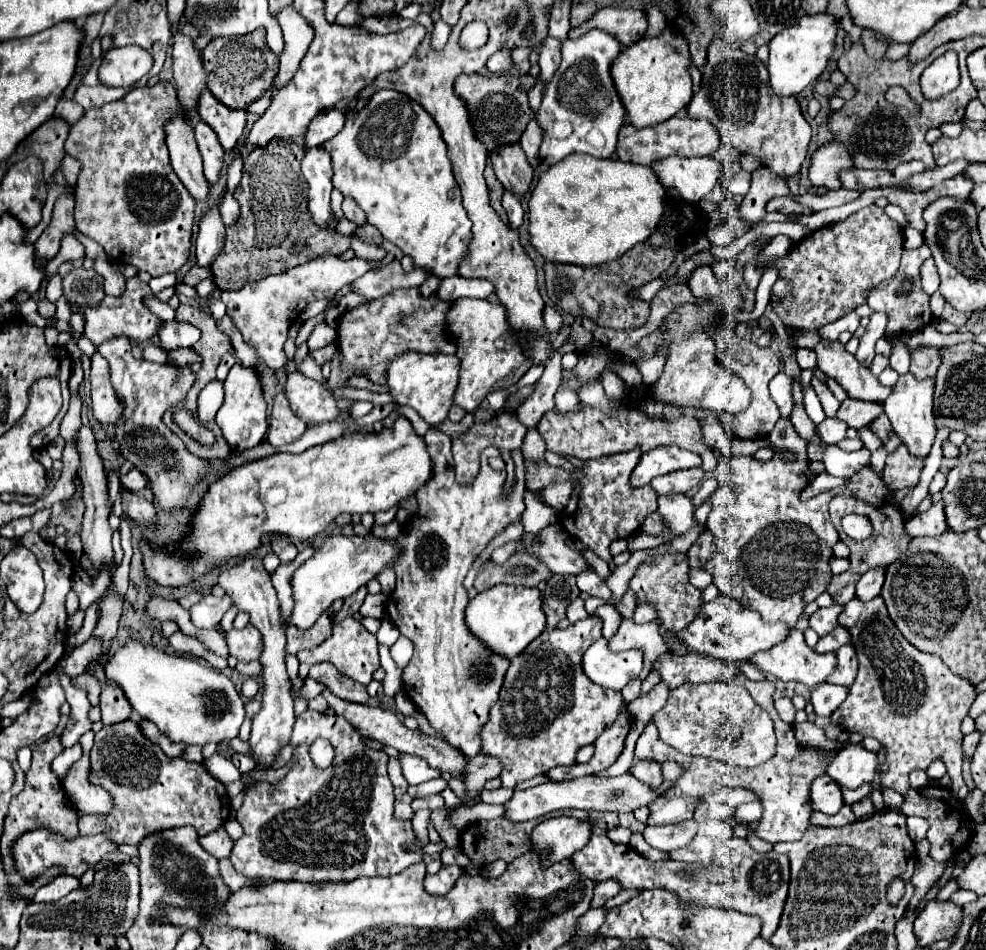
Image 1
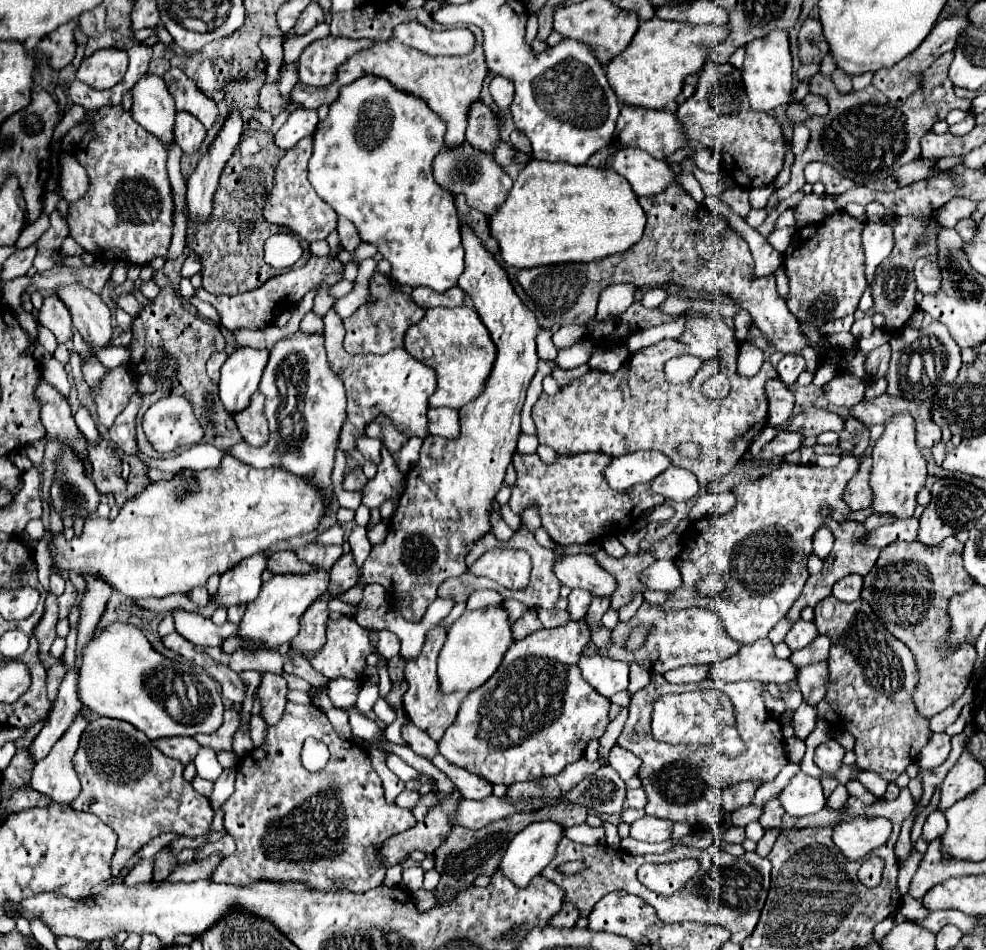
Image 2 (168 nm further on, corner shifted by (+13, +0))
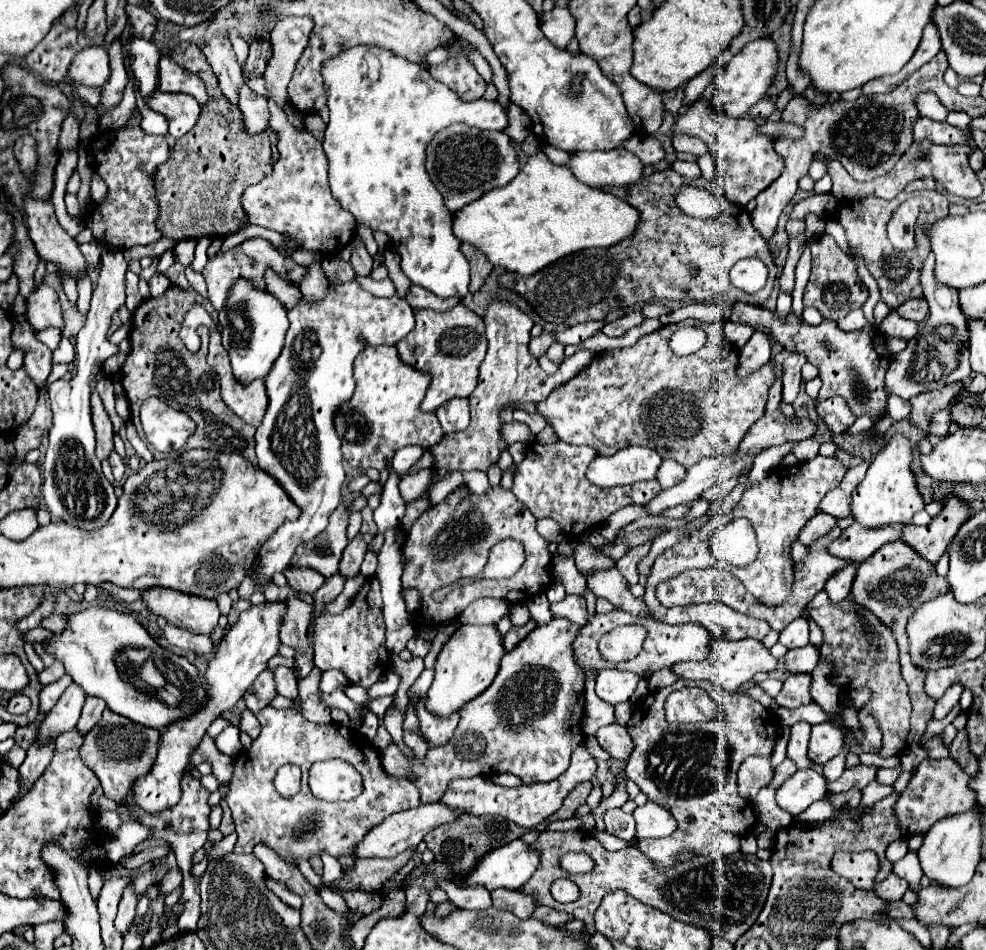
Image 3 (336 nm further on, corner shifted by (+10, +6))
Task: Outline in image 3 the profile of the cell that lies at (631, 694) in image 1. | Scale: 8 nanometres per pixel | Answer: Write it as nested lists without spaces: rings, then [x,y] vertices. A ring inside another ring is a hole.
[[[617,724],[603,726],[603,728],[597,730],[595,738],[597,738],[597,742],[599,742],[613,758],[625,760],[625,758],[631,756],[633,740],[629,738],[625,726],[617,726]]]

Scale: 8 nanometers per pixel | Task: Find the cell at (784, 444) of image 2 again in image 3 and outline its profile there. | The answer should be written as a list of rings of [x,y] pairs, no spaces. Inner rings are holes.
[[[733,456],[699,460],[697,464],[687,468],[685,480],[681,484],[667,488],[667,490],[661,490],[653,500],[649,500],[649,504],[645,504],[645,510],[649,514],[657,516],[667,508],[691,502],[691,500],[699,498],[703,490],[707,490],[715,484],[721,484],[733,476],[739,476],[739,472],[749,464],[753,464],[751,456],[737,458],[737,460],[733,460]]]

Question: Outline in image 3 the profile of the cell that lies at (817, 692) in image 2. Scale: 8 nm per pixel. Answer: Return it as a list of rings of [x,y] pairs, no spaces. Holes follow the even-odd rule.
[[[789,676],[783,684],[783,690],[775,696],[777,706],[791,710],[813,702],[809,694],[809,684],[811,684],[811,676]]]

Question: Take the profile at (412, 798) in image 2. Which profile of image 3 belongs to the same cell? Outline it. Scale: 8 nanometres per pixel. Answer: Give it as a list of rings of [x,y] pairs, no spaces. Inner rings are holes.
[[[391,706],[383,718],[383,724],[395,742],[403,742],[403,720],[405,720],[405,716],[397,706]]]

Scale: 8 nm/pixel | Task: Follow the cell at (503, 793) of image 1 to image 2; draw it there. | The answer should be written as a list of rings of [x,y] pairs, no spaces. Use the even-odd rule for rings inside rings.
[[[440,754],[432,760],[434,766],[438,766],[444,774],[450,774],[450,780],[454,784],[458,784],[460,792],[464,798],[472,798],[472,800],[482,800],[484,796],[490,796],[492,794],[492,784],[486,782],[484,778],[478,778],[474,776],[472,772],[464,770],[464,768],[458,768],[454,764],[450,764],[448,760],[444,760]]]

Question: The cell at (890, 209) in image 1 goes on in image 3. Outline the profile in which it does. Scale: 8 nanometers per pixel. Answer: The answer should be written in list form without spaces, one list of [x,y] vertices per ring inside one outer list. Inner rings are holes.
[[[933,254],[927,258],[925,268],[921,272],[923,292],[929,302],[929,318],[921,324],[921,332],[909,340],[907,348],[893,356],[893,368],[889,368],[887,384],[889,390],[903,400],[911,400],[913,396],[937,390],[953,382],[963,382],[969,378],[969,330],[967,320],[957,312],[957,290],[941,288],[941,284],[933,284]]]

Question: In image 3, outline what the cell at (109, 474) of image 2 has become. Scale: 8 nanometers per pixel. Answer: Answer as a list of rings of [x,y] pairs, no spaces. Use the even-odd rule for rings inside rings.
[[[97,392],[91,394],[91,414],[93,414],[95,432],[97,432],[97,456],[99,460],[105,460],[113,450],[113,426]]]

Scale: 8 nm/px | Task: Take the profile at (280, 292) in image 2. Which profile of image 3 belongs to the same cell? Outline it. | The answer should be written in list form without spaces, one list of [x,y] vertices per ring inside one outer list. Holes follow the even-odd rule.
[[[249,238],[245,242],[241,242],[239,246],[223,252],[219,250],[203,268],[203,274],[205,274],[205,280],[207,280],[207,290],[209,290],[209,300],[213,304],[213,308],[221,308],[221,304],[225,304],[225,292],[229,292],[229,284],[233,282],[233,276],[257,276],[257,280],[261,280],[261,288],[265,288],[265,280],[263,280],[263,274],[265,274],[265,268],[271,266],[275,272],[279,272],[287,282],[299,285],[301,278],[305,274],[305,268],[295,264],[291,258],[285,258],[281,256],[275,246],[265,240],[265,238]]]

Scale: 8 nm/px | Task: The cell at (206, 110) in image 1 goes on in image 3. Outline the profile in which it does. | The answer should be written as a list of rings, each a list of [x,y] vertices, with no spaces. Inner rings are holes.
[[[161,56],[159,60],[159,84],[157,88],[161,92],[183,92],[197,98],[197,102],[205,104],[205,84],[199,80],[199,76],[191,74],[189,70],[177,66],[169,56]]]

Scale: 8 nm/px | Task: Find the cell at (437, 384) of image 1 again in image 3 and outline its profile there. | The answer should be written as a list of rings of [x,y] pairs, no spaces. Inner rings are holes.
[[[377,346],[361,352],[355,360],[355,392],[353,396],[341,404],[335,412],[333,424],[335,432],[341,438],[341,452],[343,458],[349,462],[351,468],[355,470],[385,470],[387,462],[393,458],[393,454],[403,448],[403,446],[421,446],[421,448],[431,448],[443,438],[443,430],[439,426],[439,420],[435,414],[425,414],[421,412],[421,396],[425,396],[425,388],[429,386],[429,376],[423,372],[413,372],[413,368],[405,368],[401,360],[397,360],[397,348],[395,346]]]

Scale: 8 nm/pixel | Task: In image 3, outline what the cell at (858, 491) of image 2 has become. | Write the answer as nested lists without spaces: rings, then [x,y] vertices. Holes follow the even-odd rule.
[[[861,462],[855,468],[849,468],[845,478],[841,480],[841,484],[837,488],[833,488],[831,492],[827,492],[827,496],[821,500],[821,504],[817,506],[819,514],[829,514],[833,518],[845,518],[849,516],[849,500],[853,490],[857,488],[857,484],[865,478],[869,464]]]

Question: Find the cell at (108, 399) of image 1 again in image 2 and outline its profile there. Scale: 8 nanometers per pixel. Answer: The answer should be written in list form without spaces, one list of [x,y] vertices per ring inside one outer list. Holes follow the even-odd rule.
[[[128,366],[108,370],[100,380],[100,386],[92,390],[92,400],[96,404],[100,424],[110,428],[116,416],[126,408],[126,402],[134,390],[136,378],[128,372]]]

